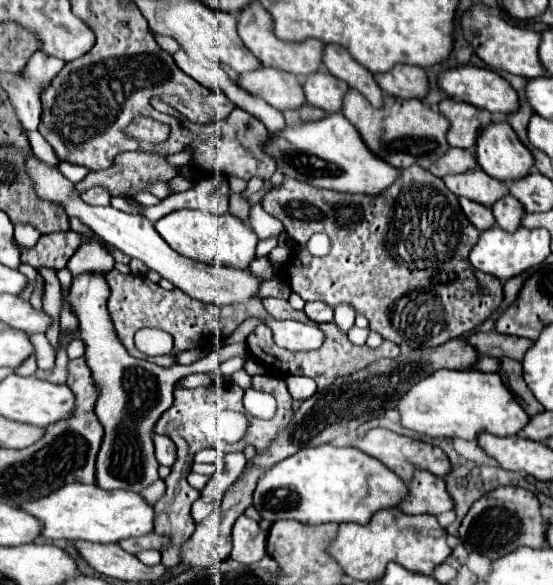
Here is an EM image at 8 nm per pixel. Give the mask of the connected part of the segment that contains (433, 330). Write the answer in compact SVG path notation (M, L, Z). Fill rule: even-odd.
M420 165L402 169L400 177L378 195L340 193L284 179L280 187L272 189L264 197L262 207L266 209L266 213L282 221L292 245L296 247L296 251L290 255L290 261L286 263L291 290L305 302L324 301L330 307L338 307L342 303L352 305L358 315L364 315L370 321L372 331L380 333L384 339L400 347L424 347L424 343L428 341L428 327L430 347L442 345L448 339L456 339L462 333L478 327L502 301L500 279L486 275L486 281L478 281L476 271L468 261L468 253L476 243L478 229L464 217L456 195L448 191L444 181L428 173ZM314 233L326 233L330 237L328 255L314 257L306 251L306 243Z

